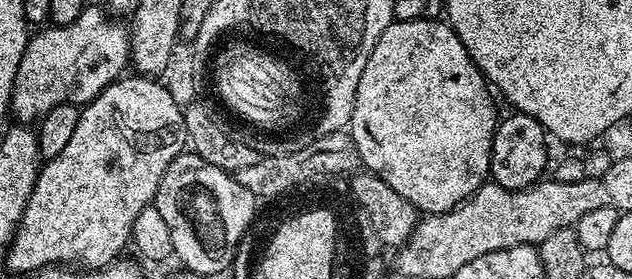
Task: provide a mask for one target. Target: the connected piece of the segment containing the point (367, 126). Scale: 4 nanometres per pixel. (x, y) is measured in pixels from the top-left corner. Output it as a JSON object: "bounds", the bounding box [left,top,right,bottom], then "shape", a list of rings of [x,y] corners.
{"bounds":[350,20,498,214],"shape":[[[393,20],[378,36],[378,44],[374,44],[374,52],[370,52],[370,60],[366,60],[366,68],[362,68],[362,80],[358,80],[358,92],[354,96],[354,112],[350,123],[350,133],[354,144],[358,148],[361,167],[367,173],[377,174],[402,200],[410,200],[410,204],[417,212],[424,214],[444,214],[447,210],[453,210],[460,202],[464,202],[473,194],[479,186],[484,185],[490,178],[490,160],[492,159],[492,141],[498,125],[498,113],[492,103],[493,91],[484,80],[484,74],[474,64],[474,60],[466,52],[462,40],[454,33],[451,26],[444,20],[410,20],[398,22]]]}

